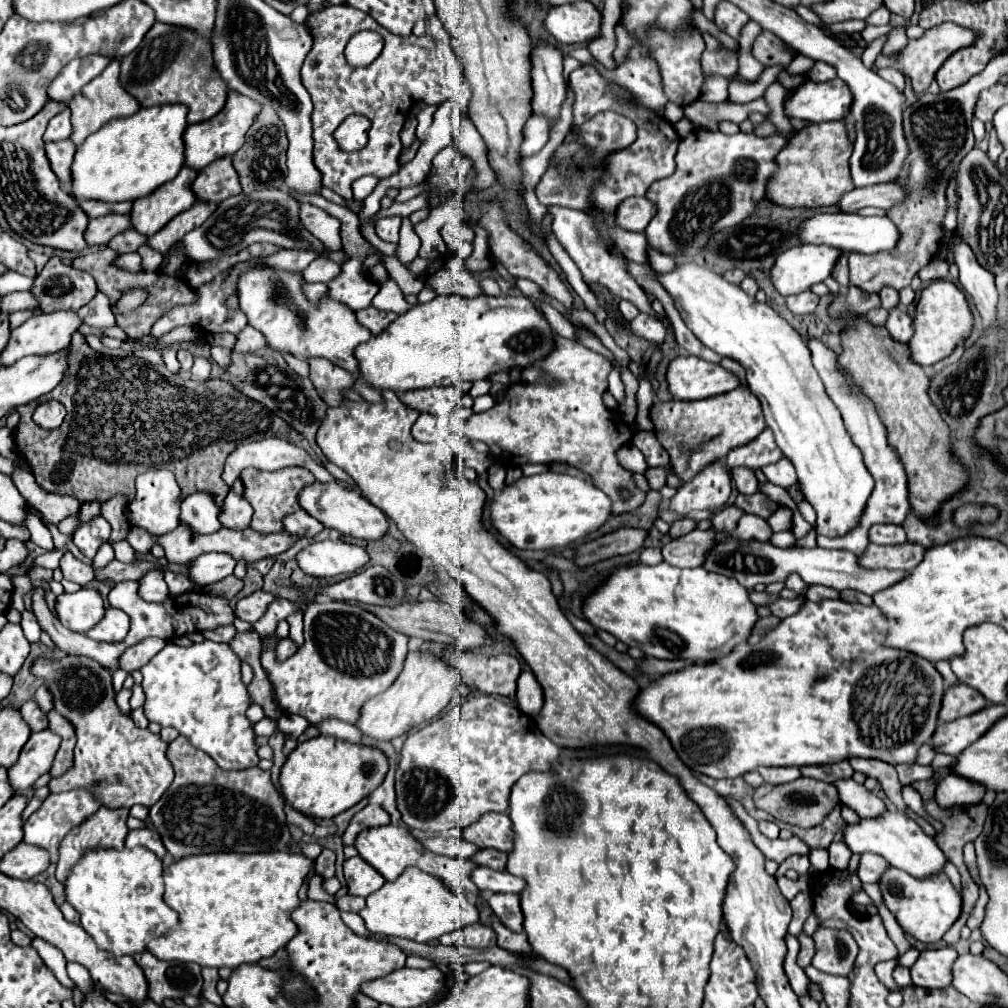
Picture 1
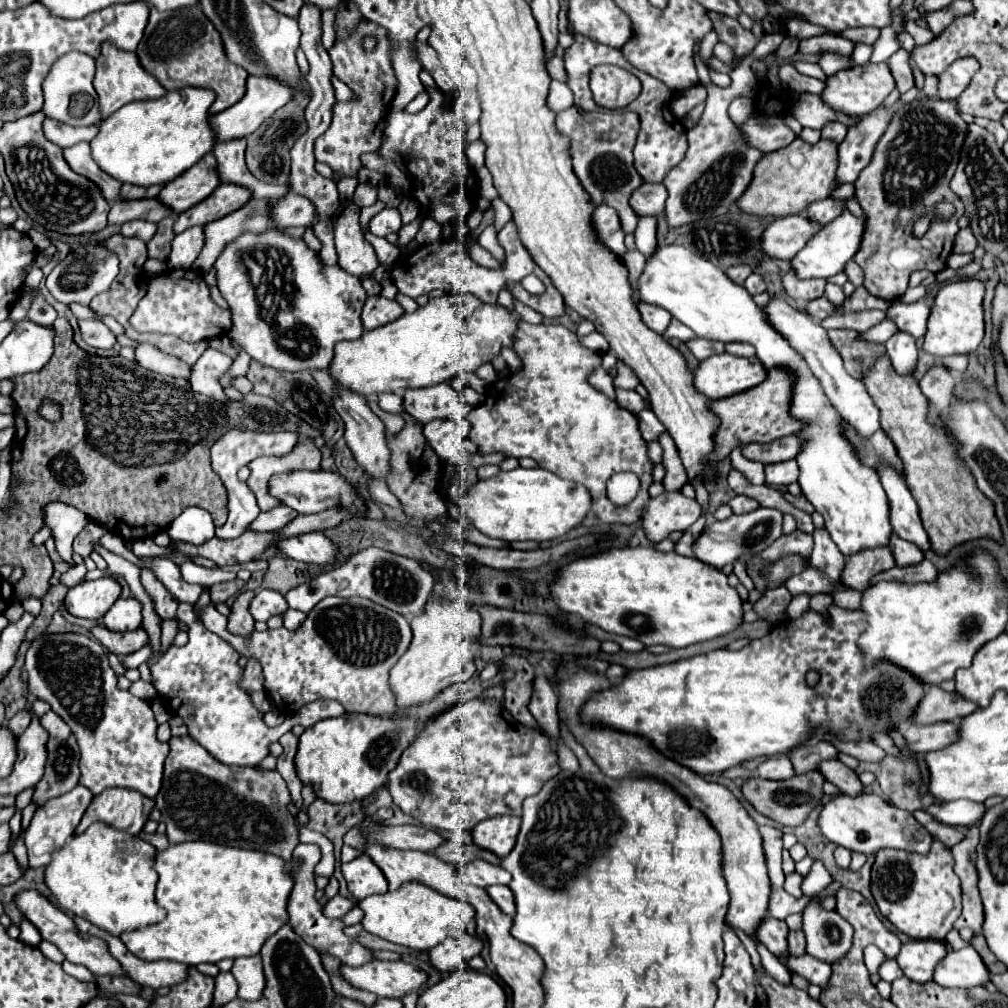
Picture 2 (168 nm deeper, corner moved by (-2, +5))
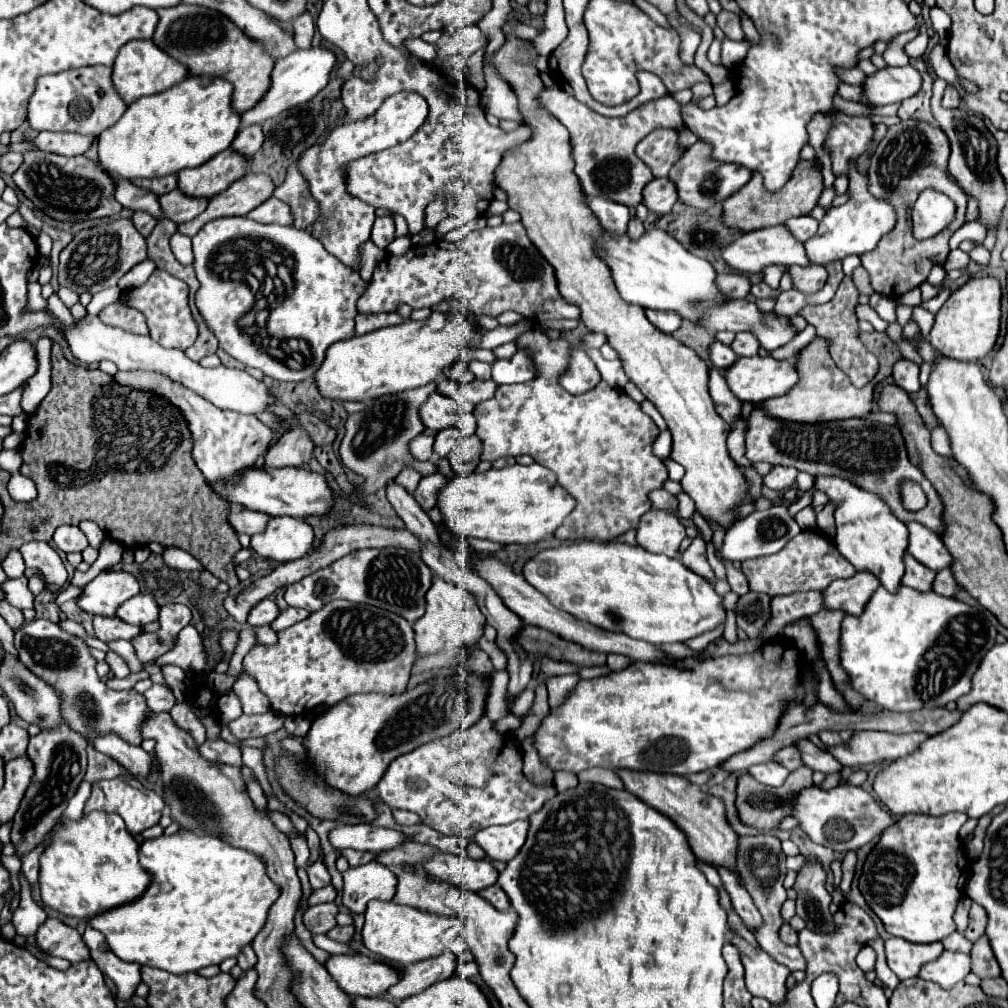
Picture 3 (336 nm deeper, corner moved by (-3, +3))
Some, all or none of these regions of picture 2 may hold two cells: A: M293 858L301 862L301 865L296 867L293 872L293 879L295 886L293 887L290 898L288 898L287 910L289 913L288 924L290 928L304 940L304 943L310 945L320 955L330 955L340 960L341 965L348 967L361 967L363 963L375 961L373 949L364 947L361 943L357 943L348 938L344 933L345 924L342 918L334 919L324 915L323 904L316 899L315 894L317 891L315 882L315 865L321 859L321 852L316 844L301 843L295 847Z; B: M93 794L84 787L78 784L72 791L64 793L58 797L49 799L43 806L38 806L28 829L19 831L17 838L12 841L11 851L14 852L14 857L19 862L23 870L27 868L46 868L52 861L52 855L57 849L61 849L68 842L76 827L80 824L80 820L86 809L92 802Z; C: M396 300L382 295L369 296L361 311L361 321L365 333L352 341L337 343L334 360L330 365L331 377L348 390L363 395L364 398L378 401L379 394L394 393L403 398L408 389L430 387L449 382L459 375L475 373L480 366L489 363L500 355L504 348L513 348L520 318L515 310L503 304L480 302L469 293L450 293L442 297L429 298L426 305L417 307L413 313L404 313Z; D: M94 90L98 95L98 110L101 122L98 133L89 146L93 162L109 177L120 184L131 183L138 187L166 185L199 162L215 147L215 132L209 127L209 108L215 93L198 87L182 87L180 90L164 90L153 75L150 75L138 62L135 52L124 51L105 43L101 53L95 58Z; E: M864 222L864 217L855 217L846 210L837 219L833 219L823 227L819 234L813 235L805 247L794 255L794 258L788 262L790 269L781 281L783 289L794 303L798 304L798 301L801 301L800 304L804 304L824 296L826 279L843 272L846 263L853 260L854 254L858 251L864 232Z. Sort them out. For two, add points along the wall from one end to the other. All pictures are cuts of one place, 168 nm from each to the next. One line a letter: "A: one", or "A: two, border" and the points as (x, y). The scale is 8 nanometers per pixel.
A: one
B: two, border (23, 831), (22, 839), (29, 867)
C: two, border (403, 313), (381, 326), (365, 330)
D: two, border (167, 92), (154, 99), (133, 100), (120, 106), (101, 120)
E: two, border (790, 268), (799, 278), (820, 277), (825, 279)

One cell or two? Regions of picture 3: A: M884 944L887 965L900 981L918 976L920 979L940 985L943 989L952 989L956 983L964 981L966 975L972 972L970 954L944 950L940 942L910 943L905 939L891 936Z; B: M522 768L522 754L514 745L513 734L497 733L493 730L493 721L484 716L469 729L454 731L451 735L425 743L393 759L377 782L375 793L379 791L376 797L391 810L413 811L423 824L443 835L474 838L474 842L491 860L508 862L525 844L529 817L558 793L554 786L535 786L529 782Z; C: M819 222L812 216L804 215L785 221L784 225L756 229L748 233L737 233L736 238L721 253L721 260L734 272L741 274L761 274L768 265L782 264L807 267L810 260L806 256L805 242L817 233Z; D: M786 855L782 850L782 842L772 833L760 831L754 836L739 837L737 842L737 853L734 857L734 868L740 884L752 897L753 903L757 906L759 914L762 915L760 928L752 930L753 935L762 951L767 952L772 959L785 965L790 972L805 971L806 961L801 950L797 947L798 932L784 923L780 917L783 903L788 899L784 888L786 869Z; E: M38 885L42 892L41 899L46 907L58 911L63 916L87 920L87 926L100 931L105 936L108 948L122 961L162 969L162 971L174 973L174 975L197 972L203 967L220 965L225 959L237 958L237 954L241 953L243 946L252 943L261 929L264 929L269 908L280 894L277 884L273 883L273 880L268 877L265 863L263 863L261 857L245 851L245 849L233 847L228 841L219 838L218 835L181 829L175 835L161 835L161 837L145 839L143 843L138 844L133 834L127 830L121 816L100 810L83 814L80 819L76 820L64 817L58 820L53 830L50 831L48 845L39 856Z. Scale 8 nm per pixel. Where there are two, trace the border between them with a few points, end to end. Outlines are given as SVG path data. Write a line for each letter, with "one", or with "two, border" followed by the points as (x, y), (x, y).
A: two, border (944, 950), (933, 960), (925, 962), (920, 967), (918, 975)
B: two, border (527, 820), (513, 820), (506, 824), (488, 826), (482, 828), (474, 837)
C: two, border (784, 224), (791, 235), (803, 244)
D: two, border (783, 922), (777, 930), (778, 936), (787, 944), (795, 946)
E: two, border (139, 844), (138, 862), (150, 876), (144, 891), (133, 900), (109, 908), (87, 920)

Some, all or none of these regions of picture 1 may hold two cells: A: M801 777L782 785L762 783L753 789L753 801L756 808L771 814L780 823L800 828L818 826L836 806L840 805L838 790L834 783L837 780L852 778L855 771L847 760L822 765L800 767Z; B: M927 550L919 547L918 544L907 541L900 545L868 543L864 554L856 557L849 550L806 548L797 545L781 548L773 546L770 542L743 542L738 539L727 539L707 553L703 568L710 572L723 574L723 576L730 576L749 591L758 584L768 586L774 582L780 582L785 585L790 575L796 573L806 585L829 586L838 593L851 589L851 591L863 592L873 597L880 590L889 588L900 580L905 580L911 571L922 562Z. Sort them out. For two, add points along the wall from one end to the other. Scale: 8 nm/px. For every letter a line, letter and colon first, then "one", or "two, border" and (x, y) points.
A: two, border (801, 777), (814, 777), (833, 783)
B: two, border (857, 557), (857, 564), (867, 569), (886, 568), (910, 571)

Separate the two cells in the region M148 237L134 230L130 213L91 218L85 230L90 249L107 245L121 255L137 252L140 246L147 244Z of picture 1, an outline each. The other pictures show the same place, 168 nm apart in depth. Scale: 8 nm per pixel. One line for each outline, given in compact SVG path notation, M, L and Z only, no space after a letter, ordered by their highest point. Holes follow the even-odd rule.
M106 214L91 218L85 230L86 243L90 249L107 245L118 233L132 229L133 221L129 214Z
M132 227L132 229L128 229L114 236L114 238L108 242L107 246L115 249L115 251L121 255L134 253L138 251L140 246L147 244L148 237L149 236L134 230L134 227Z

